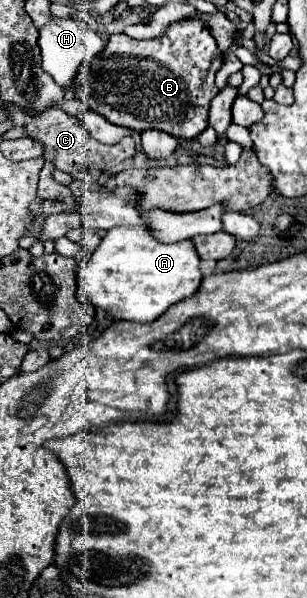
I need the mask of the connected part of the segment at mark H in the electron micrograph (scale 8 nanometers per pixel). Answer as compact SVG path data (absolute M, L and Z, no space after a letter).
M53 17L49 23L45 23L39 29L39 47L41 47L41 57L43 57L43 69L67 91L67 97L73 97L73 91L69 85L73 85L73 73L77 73L77 65L83 61L95 57L103 47L103 39L79 17L67 17L59 19Z

